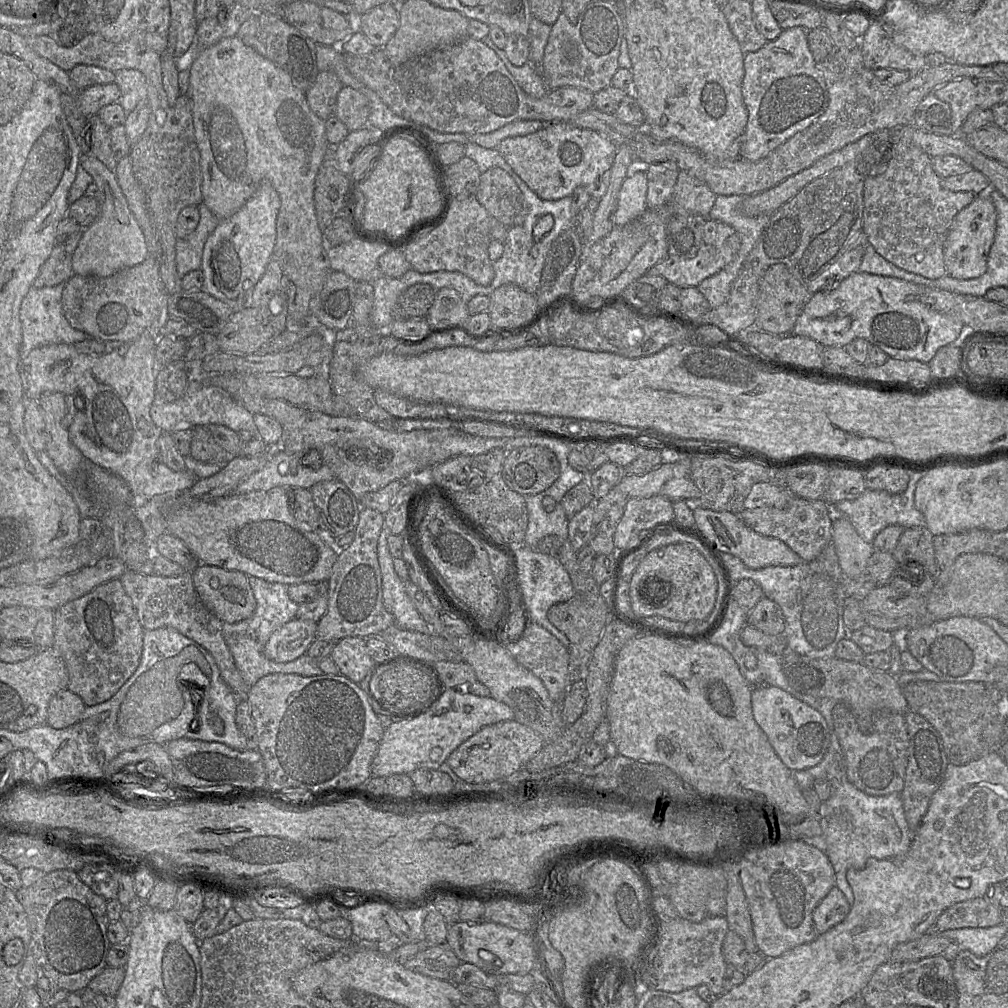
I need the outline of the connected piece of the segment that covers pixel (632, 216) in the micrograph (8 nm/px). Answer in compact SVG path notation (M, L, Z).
M638 171L628 174L620 189L618 205L614 215L614 227L624 226L634 221L648 209L646 194L646 172Z

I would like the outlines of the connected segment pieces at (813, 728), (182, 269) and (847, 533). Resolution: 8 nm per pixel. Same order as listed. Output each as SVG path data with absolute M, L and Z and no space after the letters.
M752 686L753 717L777 756L791 771L816 766L830 744L830 730L820 712L775 686Z
M204 204L198 205L200 221L189 235L176 242L176 267L182 278L193 270L201 269L204 245L219 224L219 218Z
M836 516L832 524L832 544L845 578L857 577L866 571L867 563L875 551L872 543L865 542L852 523Z

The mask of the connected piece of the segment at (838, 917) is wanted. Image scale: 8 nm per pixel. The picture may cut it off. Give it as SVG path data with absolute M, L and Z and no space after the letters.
M834 886L813 911L813 921L818 934L828 931L849 914L851 904L843 892Z

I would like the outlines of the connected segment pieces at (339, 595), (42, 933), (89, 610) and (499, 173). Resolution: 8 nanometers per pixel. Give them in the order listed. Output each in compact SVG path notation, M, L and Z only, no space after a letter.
M361 507L359 521L354 530L354 539L346 548L339 550L332 573L327 581L328 607L326 613L317 622L315 639L338 642L345 637L369 638L394 625L394 617L383 604L382 576L378 563L377 544L384 527L384 515L376 510Z
M55 870L29 887L16 891L27 914L31 942L19 979L26 988L43 983L68 992L79 992L107 966L111 947L108 939L107 900L95 893L72 870Z
M110 580L70 601L55 611L53 649L64 661L69 675L68 689L81 697L86 706L94 706L112 698L136 671L143 650L142 627L131 598L120 580Z
M499 167L481 174L476 197L488 213L507 228L521 225L528 214L522 191L515 180Z

